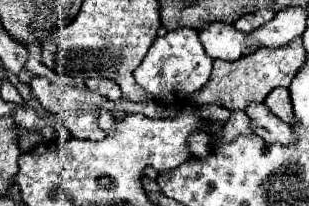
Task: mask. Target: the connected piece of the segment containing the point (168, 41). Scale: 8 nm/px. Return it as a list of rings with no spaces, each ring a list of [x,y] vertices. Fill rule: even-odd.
[[[176,29],[168,31],[162,37],[156,37],[150,51],[146,53],[140,67],[136,67],[134,77],[136,83],[142,87],[146,99],[172,105],[172,107],[186,107],[190,105],[190,99],[196,91],[208,83],[212,71],[212,59],[206,55],[196,29]]]

